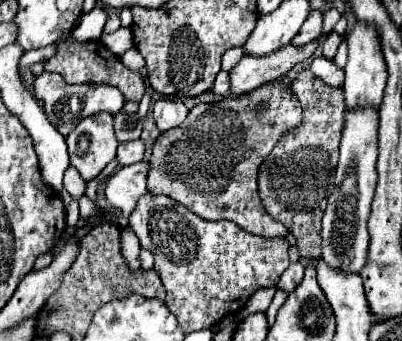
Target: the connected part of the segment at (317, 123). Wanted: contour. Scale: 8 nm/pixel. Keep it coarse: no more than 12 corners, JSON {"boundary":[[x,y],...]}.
{"boundary":[[309,68],[303,120],[259,168],[265,210],[321,256],[345,96]]}

